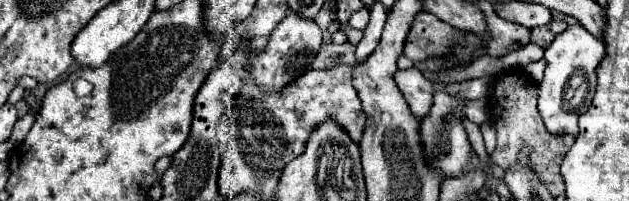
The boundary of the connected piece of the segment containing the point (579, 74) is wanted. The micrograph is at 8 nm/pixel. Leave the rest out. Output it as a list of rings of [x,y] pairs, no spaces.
[[[583,25],[567,27],[559,33],[553,43],[545,49],[547,69],[543,81],[537,85],[539,91],[539,115],[551,135],[577,135],[577,119],[583,115],[595,93],[595,67],[603,53],[603,43],[593,37]]]

